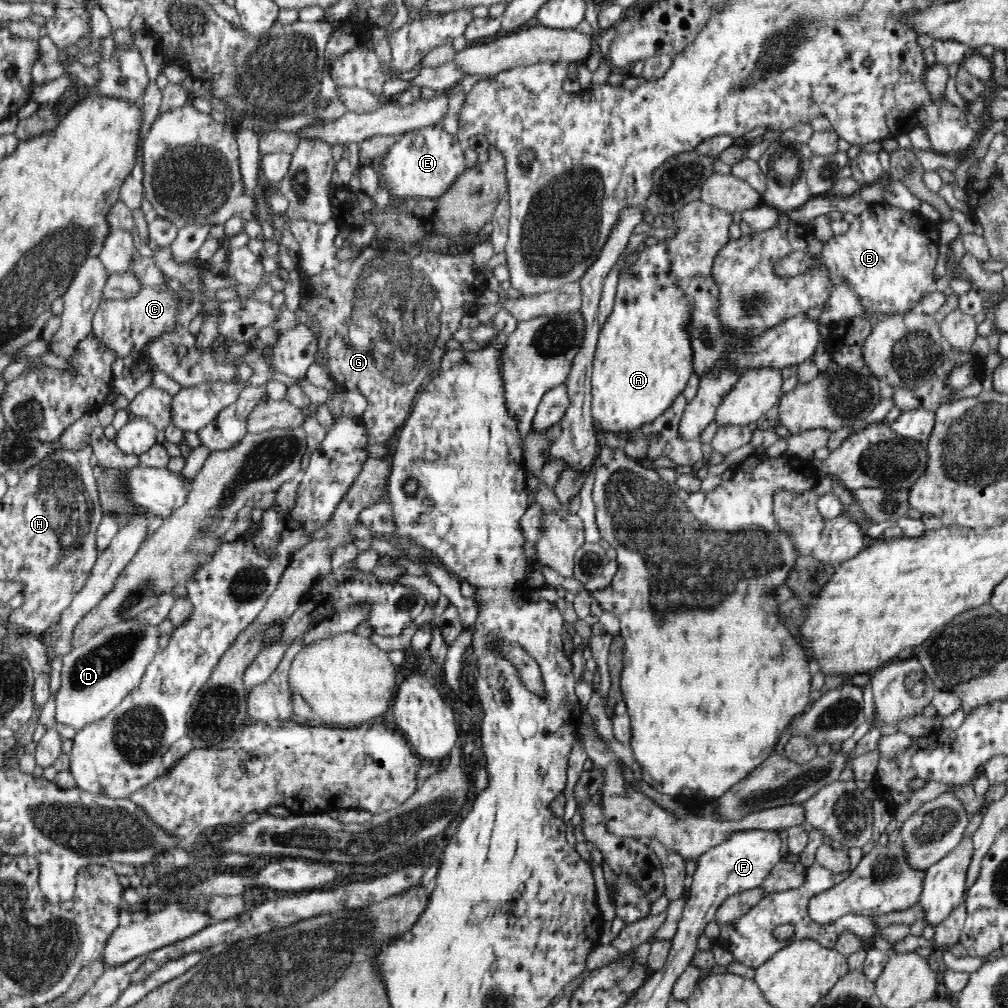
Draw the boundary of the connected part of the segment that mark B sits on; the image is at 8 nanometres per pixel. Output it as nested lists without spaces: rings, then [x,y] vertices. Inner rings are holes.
[[[882,202],[872,203],[849,225],[847,232],[834,235],[823,243],[818,258],[795,251],[780,258],[774,271],[778,277],[793,277],[824,265],[830,269],[830,290],[840,281],[848,281],[858,291],[862,314],[828,325],[824,344],[830,358],[838,364],[857,371],[865,370],[861,350],[873,326],[886,315],[910,312],[914,307],[919,309],[922,295],[934,282],[940,238],[938,229],[939,225],[922,216],[919,210],[909,212]]]

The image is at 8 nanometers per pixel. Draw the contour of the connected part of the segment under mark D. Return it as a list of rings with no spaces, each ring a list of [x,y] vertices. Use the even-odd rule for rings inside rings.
[[[130,619],[102,628],[88,642],[64,655],[61,684],[56,696],[56,722],[71,726],[78,732],[112,713],[131,690],[140,686],[146,666],[160,652],[160,637],[156,625]]]

